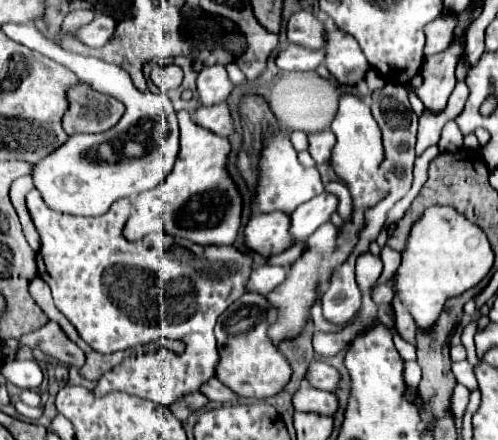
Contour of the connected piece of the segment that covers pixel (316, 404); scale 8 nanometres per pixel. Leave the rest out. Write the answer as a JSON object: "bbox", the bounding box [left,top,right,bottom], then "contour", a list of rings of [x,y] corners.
{"bbox":[294,381,338,415],"contour":[[[302,381],[300,389],[294,395],[296,411],[312,411],[320,415],[334,415],[338,411],[338,397],[336,393],[314,389]]]}

